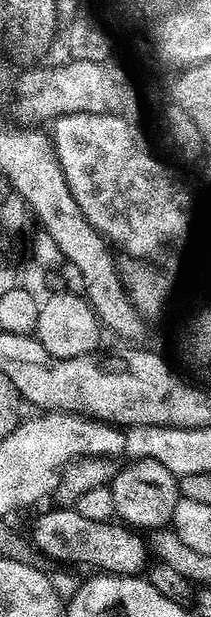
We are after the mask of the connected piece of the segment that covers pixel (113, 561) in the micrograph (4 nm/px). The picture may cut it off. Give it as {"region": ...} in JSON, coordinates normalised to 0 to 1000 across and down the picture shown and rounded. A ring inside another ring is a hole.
{"region":[[[294,820],[313,823],[256,823],[242,830],[218,830],[199,838],[185,840],[180,844],[161,849],[161,869],[152,867],[152,880],[161,887],[185,888],[209,898],[227,898],[237,901],[242,909],[270,911],[275,908],[294,914],[393,914],[408,921],[445,921],[427,924],[460,924],[483,930],[517,930],[531,934],[673,934],[678,929],[697,925],[701,912],[692,914],[692,906],[706,909],[716,906],[720,896],[701,887],[697,877],[687,874],[673,875],[649,861],[640,857],[573,848],[573,846],[526,846],[498,843],[493,846],[436,846],[417,840],[393,840],[384,833],[360,833],[346,827],[346,822],[332,820]]]}

